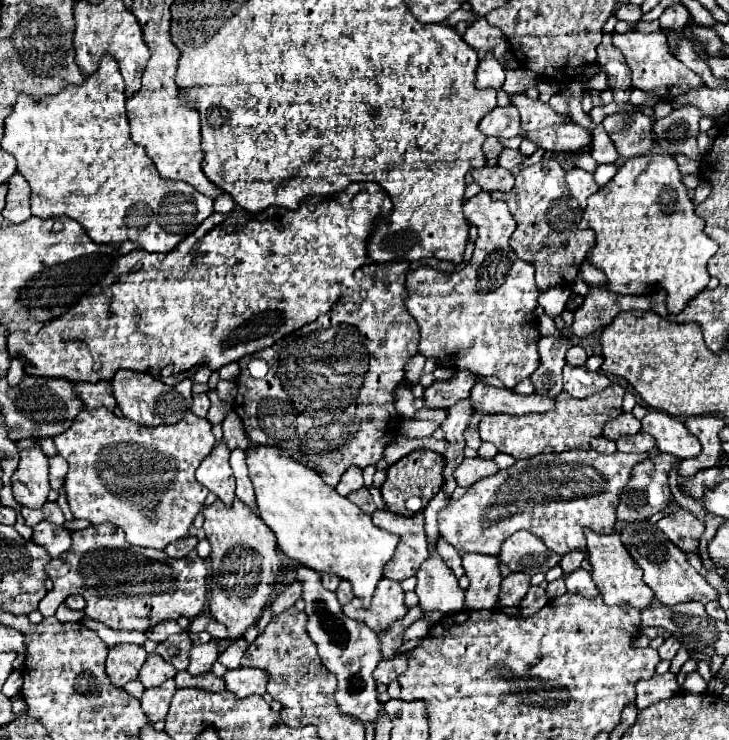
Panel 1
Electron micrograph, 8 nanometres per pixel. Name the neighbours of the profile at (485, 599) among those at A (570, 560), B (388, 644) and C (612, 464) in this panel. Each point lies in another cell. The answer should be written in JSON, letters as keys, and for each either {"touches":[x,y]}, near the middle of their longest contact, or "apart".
{"A":"apart","B":"apart","C":{"touches":[480,553]}}

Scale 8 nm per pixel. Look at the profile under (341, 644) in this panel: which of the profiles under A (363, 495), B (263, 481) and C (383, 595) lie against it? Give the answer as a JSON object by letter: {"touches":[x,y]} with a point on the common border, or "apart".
{"A":"apart","B":{"touches":[308,567]},"C":{"touches":[357,620]}}

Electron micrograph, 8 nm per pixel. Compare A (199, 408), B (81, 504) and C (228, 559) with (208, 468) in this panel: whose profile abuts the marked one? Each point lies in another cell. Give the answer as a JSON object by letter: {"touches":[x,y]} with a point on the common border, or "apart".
{"A":"apart","B":{"touches":[198,466]},"C":{"touches":[224,502]}}

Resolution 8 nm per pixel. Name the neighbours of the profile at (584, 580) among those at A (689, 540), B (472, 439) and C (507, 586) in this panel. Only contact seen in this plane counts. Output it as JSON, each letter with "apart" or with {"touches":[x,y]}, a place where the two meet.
{"A":"apart","B":"apart","C":"apart"}

